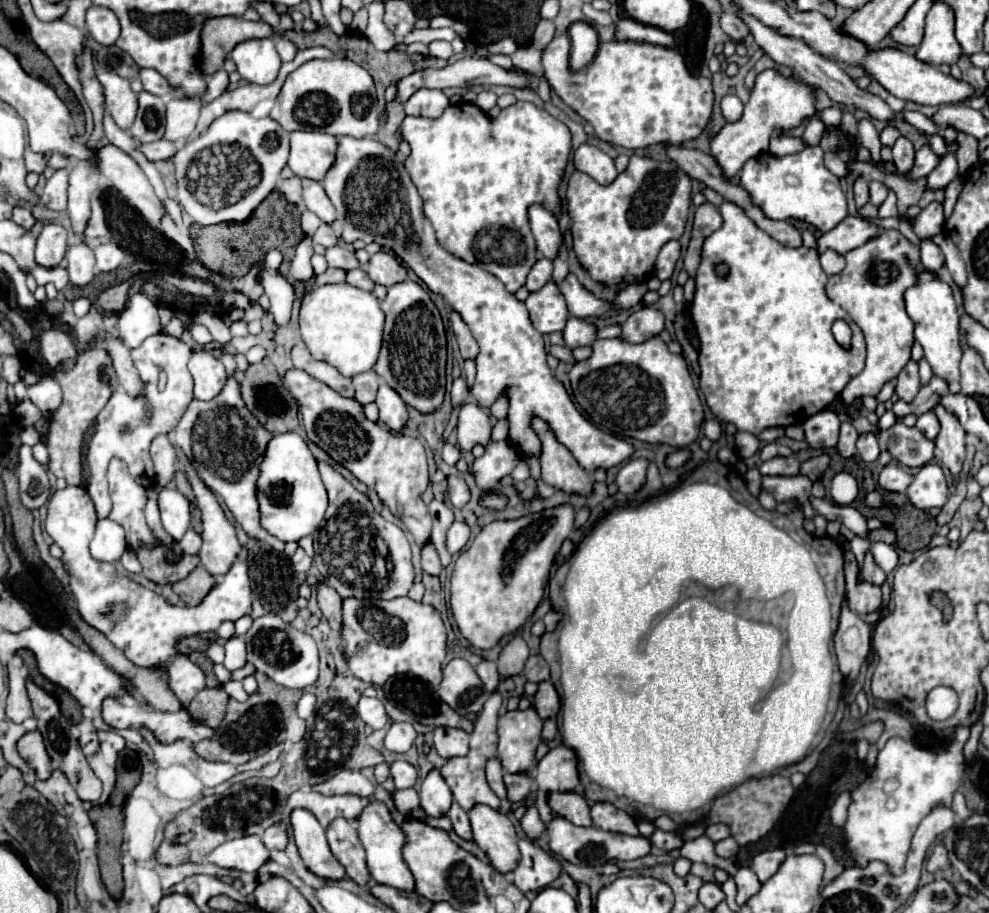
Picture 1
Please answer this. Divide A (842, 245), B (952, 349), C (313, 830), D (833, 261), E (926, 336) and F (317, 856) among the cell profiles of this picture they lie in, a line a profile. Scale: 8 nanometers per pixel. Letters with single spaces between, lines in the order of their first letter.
A
B E
C F
D

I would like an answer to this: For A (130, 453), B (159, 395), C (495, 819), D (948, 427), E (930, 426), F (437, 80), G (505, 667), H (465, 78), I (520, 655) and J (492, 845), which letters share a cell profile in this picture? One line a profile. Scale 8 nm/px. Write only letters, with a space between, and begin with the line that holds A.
A B
C J
D
E
F H
G I

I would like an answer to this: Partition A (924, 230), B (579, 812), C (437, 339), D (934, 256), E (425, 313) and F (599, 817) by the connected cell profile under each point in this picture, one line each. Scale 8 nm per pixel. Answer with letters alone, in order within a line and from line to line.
A
B
C E
D
F

